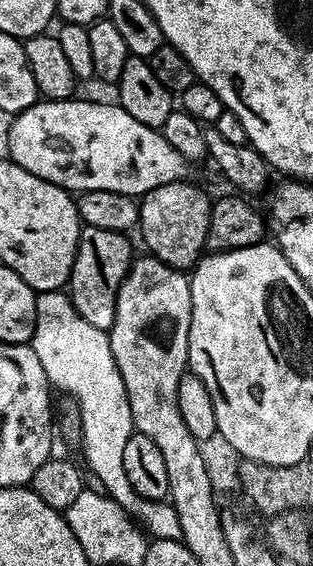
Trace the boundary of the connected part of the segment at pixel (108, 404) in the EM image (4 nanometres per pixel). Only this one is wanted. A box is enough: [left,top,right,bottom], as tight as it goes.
[32,292,181,541]

